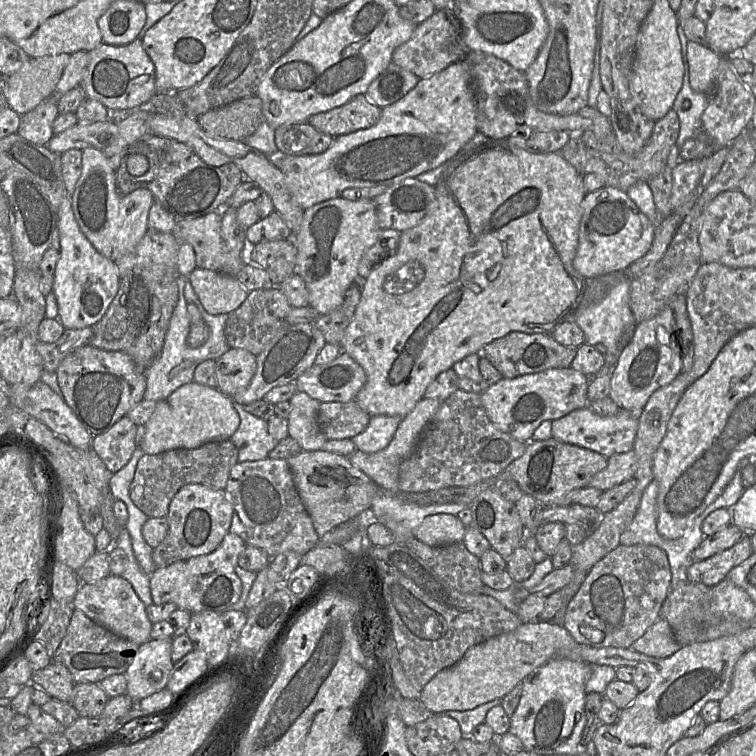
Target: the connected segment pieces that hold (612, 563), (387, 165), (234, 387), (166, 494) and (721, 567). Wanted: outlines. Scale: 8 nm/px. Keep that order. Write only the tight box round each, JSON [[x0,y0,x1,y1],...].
[[563,544,672,648],[279,60,477,210],[215,348,256,398],[129,441,238,518],[685,534,753,587]]

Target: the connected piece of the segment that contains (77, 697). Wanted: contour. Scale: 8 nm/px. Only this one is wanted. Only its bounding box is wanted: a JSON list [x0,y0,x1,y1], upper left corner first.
[70,683,109,718]

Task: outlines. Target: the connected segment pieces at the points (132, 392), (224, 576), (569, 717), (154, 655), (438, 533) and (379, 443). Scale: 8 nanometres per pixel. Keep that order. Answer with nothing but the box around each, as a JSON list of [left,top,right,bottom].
[[56,344,147,437],[150,532,246,613],[509,658,592,755],[126,639,173,702],[414,513,466,546],[351,416,400,453]]

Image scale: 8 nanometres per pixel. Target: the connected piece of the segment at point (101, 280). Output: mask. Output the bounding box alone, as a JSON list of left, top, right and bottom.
[53,196,119,329]

